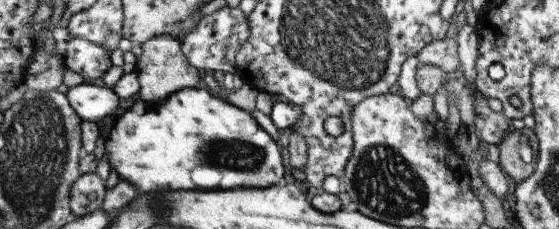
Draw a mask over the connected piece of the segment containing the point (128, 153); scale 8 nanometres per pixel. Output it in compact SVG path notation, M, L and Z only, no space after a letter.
M203 86L182 88L169 94L165 100L146 108L141 100L136 100L116 117L103 145L109 168L117 171L119 179L130 180L138 194L159 190L159 186L161 190L264 189L276 185L285 174L278 144L250 113L211 96Z

